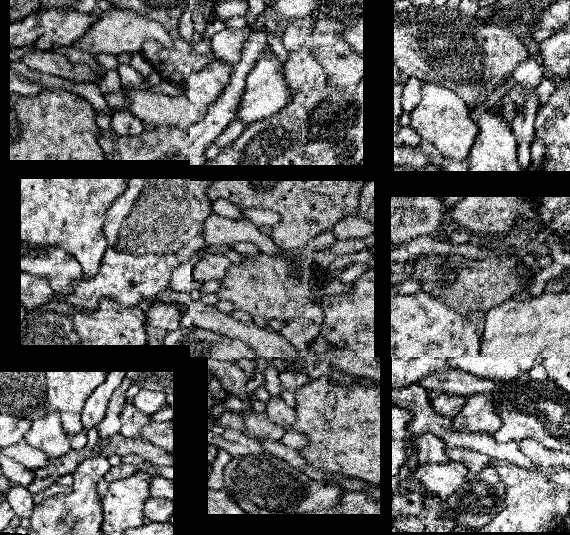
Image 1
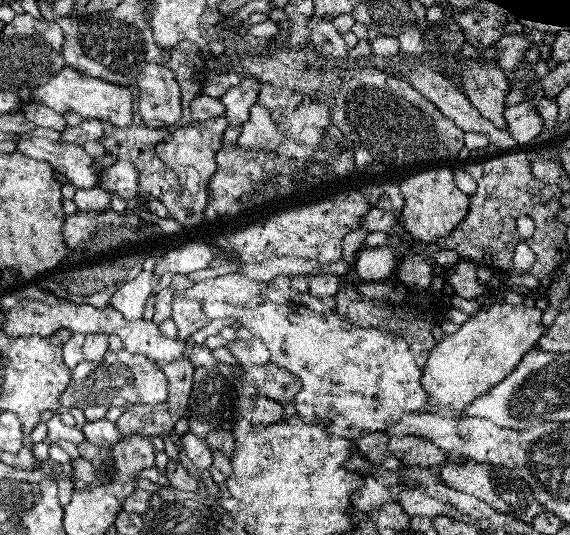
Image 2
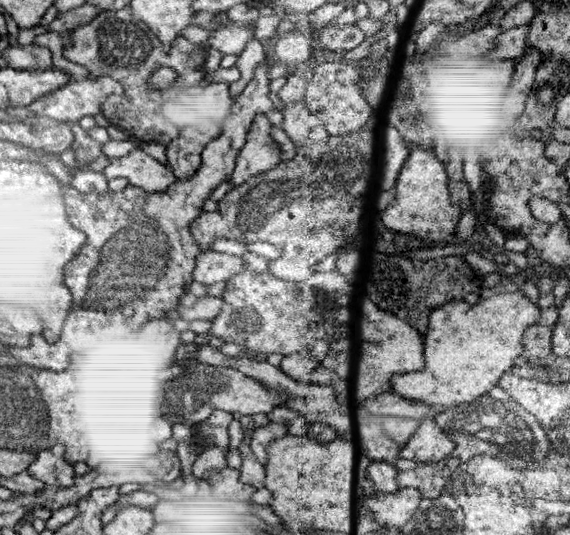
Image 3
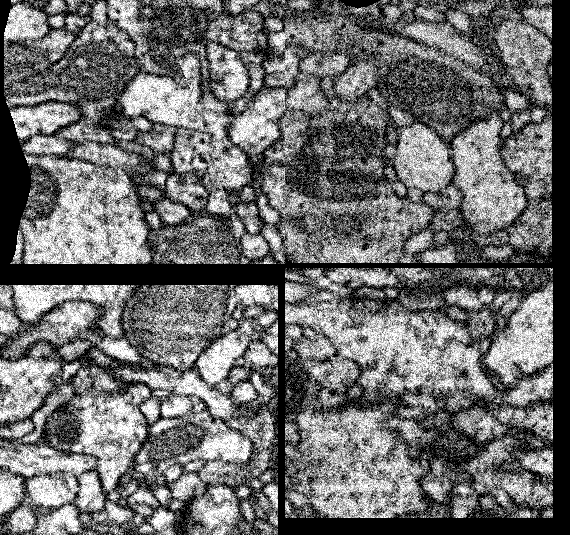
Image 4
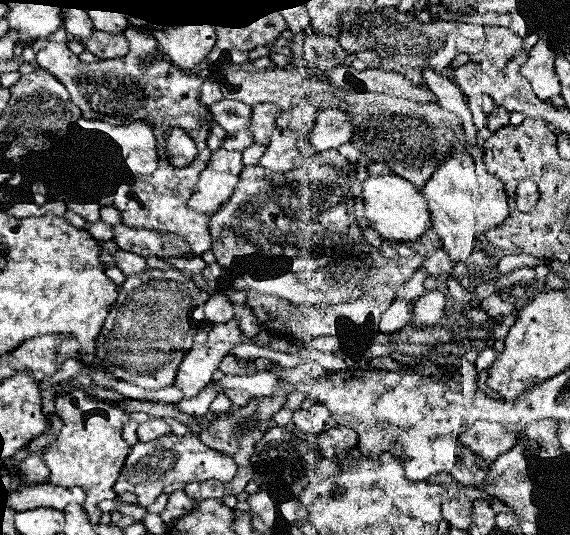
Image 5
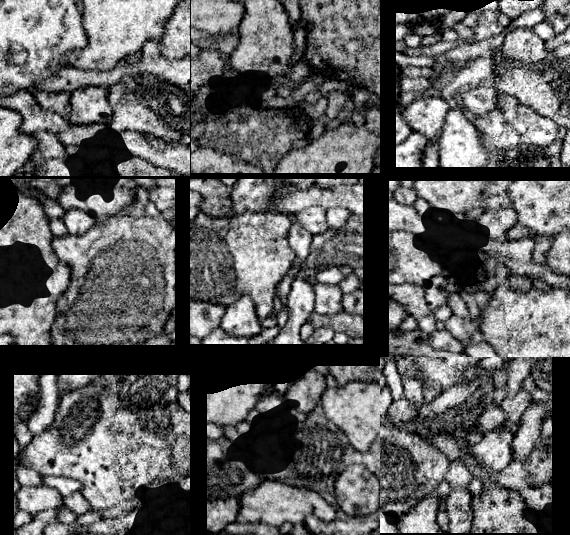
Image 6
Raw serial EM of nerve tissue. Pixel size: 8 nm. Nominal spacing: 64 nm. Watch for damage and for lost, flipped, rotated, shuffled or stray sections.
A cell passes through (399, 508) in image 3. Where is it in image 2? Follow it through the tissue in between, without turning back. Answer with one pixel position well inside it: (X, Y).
(392, 521)

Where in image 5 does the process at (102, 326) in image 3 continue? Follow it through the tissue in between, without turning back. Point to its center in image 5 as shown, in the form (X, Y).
(155, 311)

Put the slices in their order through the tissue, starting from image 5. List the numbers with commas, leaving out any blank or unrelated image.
5, 4, 2, 6, 1, 3

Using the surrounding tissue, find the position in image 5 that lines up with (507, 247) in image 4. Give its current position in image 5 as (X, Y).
(495, 252)

